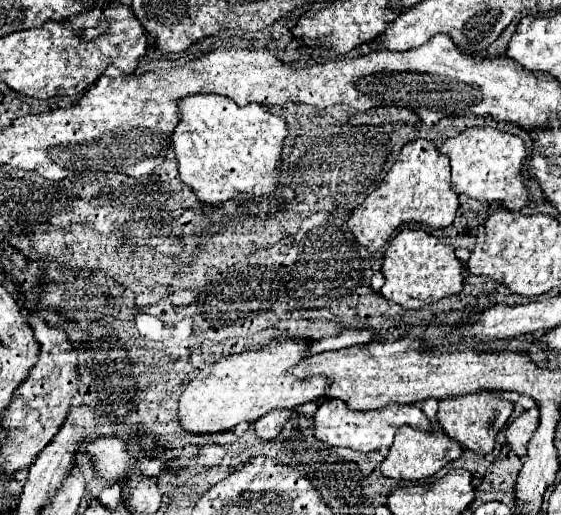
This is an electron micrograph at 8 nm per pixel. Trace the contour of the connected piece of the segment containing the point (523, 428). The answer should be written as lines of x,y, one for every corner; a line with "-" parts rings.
531,407
525,413
521,413
517,419
513,419
513,423
505,429
507,447
517,457
525,457
527,443
529,443
533,431
537,429
537,421
539,421
539,409
537,407

